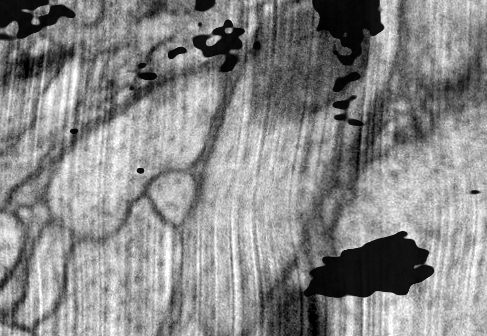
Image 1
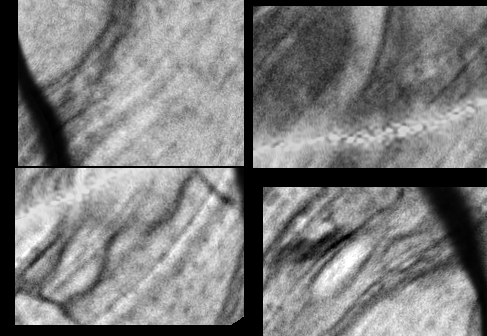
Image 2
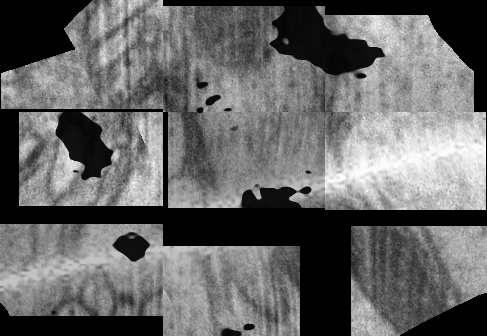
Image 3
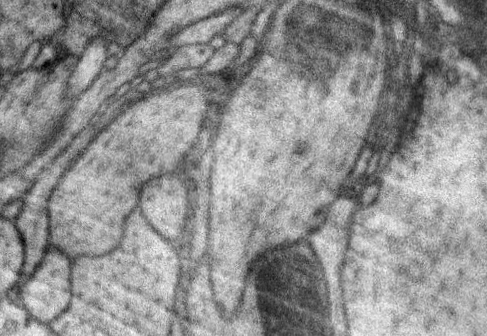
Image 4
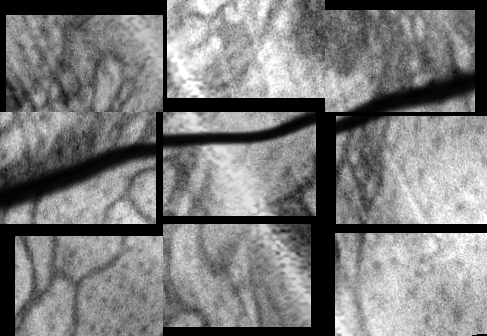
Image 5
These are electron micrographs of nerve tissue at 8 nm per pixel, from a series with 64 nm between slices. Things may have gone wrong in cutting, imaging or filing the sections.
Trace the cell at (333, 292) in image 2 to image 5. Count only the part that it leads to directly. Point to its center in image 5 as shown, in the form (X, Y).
(109, 78)

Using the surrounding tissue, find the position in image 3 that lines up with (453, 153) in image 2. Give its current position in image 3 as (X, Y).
(391, 50)

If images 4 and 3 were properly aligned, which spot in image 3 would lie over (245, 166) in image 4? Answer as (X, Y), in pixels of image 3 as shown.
(233, 139)

